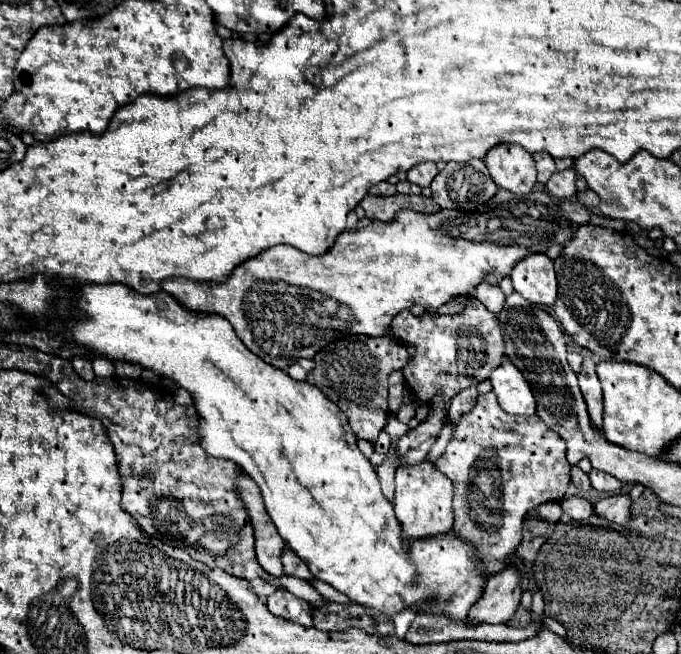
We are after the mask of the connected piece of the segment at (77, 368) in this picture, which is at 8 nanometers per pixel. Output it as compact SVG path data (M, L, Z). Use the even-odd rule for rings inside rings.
M74 358L72 360L72 368L84 380L94 380L96 378L94 376L94 370L92 370L92 362L88 358Z

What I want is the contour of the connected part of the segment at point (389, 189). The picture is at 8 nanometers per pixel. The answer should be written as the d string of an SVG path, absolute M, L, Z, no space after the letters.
M378 182L374 184L368 194L374 194L374 196L390 196L390 194L396 194L396 186L390 184L390 182Z

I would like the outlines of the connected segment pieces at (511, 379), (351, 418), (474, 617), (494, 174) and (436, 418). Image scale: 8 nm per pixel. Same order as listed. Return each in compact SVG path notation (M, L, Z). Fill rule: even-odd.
M502 362L490 374L492 392L498 398L498 404L510 414L536 414L536 402L532 390L522 376L522 372L512 366L512 362Z
M388 334L380 338L350 336L320 350L314 362L316 366L308 372L306 382L318 386L336 406L340 406L358 438L374 442L388 422L388 376L406 366L408 346L392 340Z
M514 566L504 568L502 572L488 578L484 594L476 600L468 614L468 624L506 624L512 620L520 604L520 572Z
M494 146L484 158L490 178L498 188L514 194L528 194L536 184L536 166L532 154L520 146Z
M434 398L430 408L430 416L426 422L420 422L418 428L410 430L396 442L396 456L398 456L398 466L414 466L416 462L424 460L430 446L438 438L438 432L442 428L442 418L446 416L442 408L442 398Z

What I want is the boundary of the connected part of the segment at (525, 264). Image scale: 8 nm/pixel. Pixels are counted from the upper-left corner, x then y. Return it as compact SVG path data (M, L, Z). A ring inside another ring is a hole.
M532 254L520 260L520 264L512 268L510 280L514 284L514 290L528 302L554 306L558 282L552 260L546 254Z

